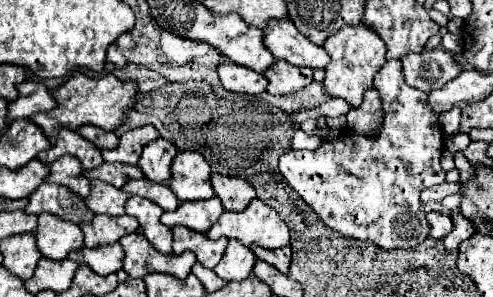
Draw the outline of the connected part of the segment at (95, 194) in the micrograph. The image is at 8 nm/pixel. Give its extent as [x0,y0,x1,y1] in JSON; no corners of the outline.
[84,180,128,216]

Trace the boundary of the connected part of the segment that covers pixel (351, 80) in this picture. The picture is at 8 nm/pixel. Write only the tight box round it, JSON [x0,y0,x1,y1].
[322,24,386,108]

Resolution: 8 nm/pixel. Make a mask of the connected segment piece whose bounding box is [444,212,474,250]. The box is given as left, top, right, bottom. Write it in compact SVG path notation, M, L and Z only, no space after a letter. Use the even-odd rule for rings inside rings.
M452 212L452 222L454 222L454 228L448 236L444 236L444 246L448 250L456 250L460 242L468 240L472 234L474 234L474 226L468 218L460 216L460 212Z

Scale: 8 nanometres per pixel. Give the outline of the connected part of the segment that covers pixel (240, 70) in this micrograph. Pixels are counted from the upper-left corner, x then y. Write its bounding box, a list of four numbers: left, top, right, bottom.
[218,62,268,94]

